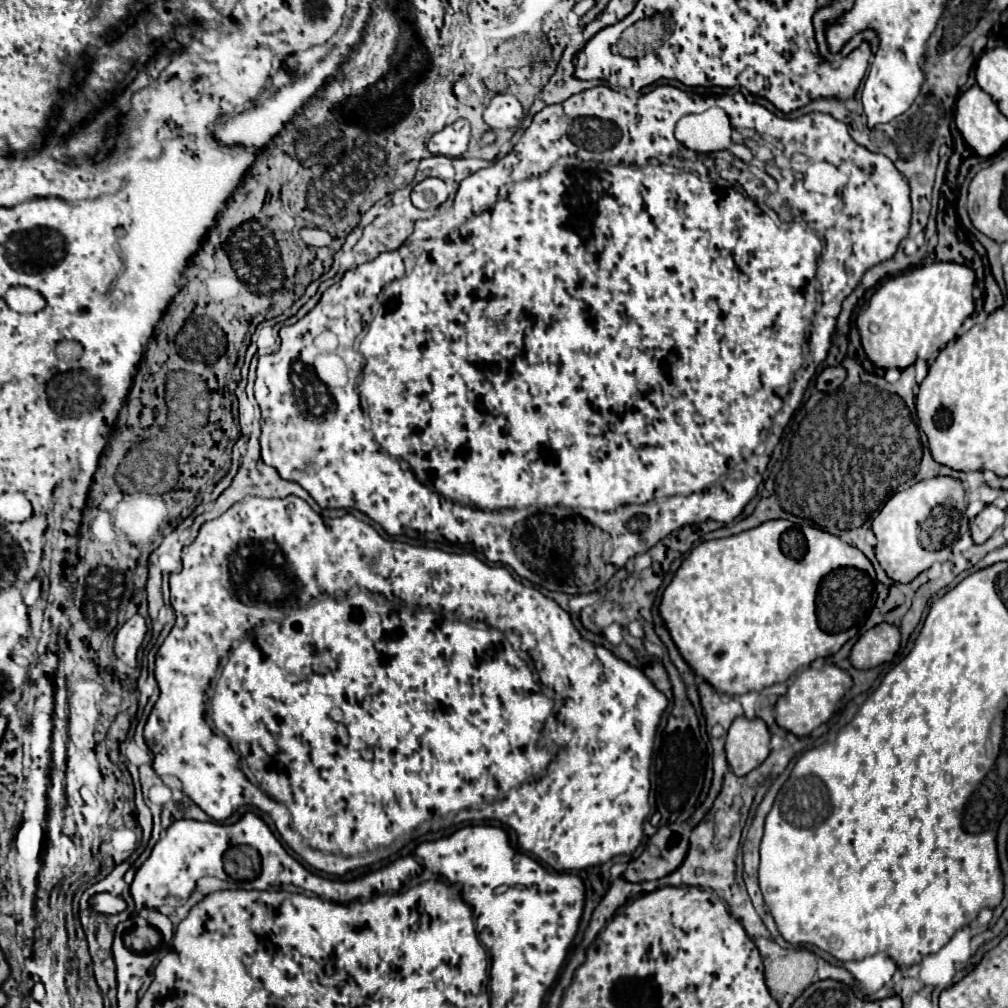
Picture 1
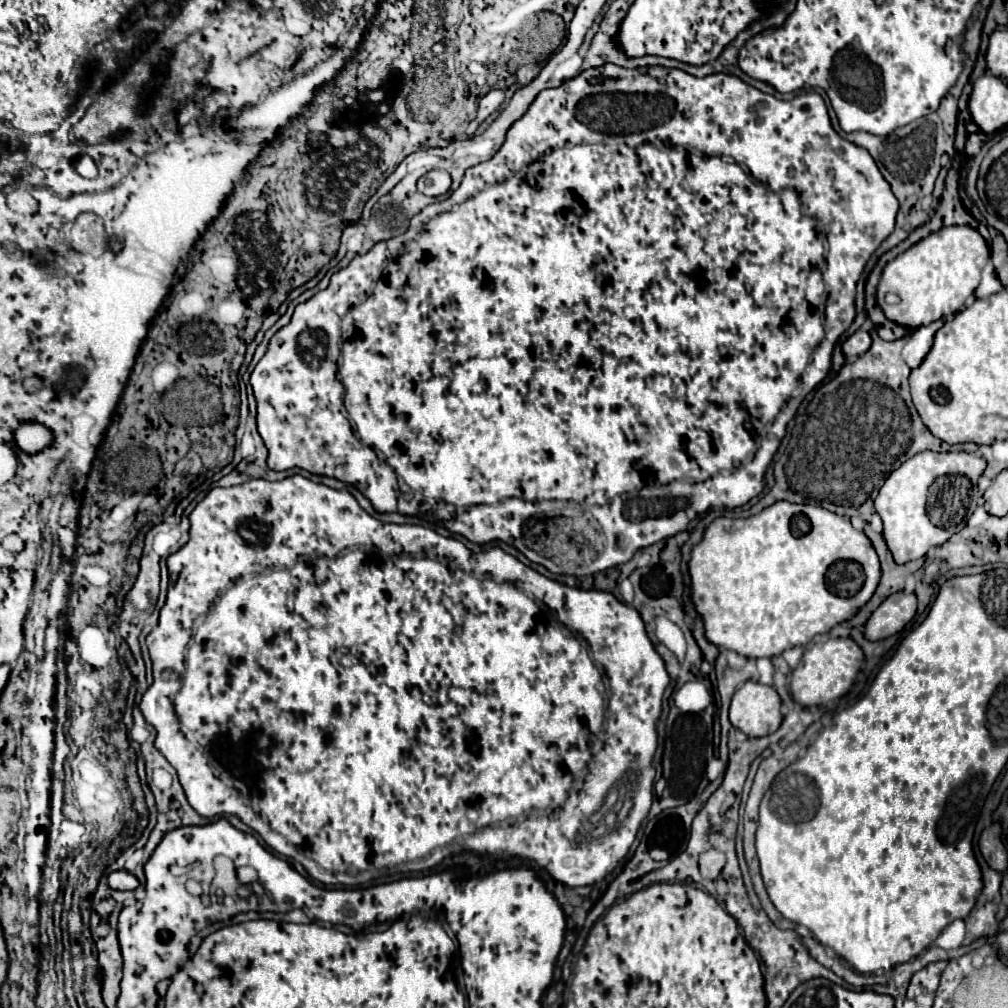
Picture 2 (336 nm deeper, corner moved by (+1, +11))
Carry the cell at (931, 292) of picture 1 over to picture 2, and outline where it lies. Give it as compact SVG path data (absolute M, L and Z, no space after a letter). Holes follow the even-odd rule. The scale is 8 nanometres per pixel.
M949 226L919 240L907 252L891 260L877 284L877 304L883 314L905 328L921 328L949 316L965 304L981 280L981 270L989 260L983 236L969 226Z

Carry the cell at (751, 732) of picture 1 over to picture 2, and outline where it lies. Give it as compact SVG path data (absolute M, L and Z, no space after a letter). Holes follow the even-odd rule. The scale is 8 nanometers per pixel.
M749 680L733 694L729 720L749 738L769 736L781 726L783 716L779 708L781 700L775 688Z

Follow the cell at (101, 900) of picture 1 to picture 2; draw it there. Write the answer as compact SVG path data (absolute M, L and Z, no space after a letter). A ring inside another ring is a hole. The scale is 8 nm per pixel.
M117 870L109 874L109 888L113 890L135 890L139 886L137 878L133 874L129 874L127 870Z

